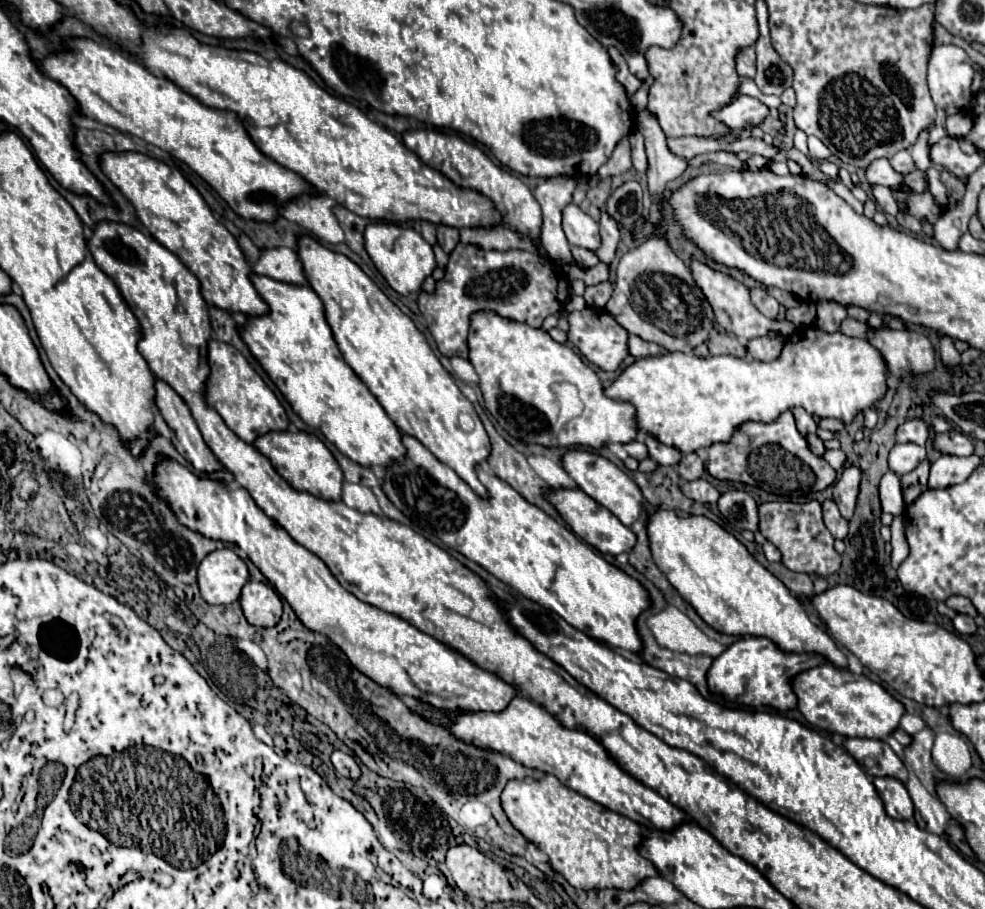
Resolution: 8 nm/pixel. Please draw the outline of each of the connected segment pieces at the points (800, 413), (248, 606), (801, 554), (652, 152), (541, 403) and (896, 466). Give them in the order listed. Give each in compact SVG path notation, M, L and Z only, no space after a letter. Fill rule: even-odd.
M792 408L792 414L796 418L796 426L800 430L800 434L810 434L810 432L816 432L818 424L814 422L814 418L804 410L804 408Z
M248 582L242 588L240 604L246 620L258 628L276 626L282 618L282 600L270 584Z
M816 500L808 504L792 504L792 502L762 504L760 532L782 552L782 564L794 572L828 576L840 568L840 554L834 550L834 538L822 522L820 502Z
M646 110L638 112L638 132L646 140L646 156L648 156L646 176L648 176L648 186L654 198L650 218L652 222L658 222L662 216L660 204L664 200L664 186L668 180L678 178L688 168L688 160L678 158L672 152L668 152L664 132L660 130L656 118L652 118L652 114L648 114ZM668 176L674 176L674 178L668 178Z
M474 314L468 346L470 362L480 376L486 410L516 440L524 444L540 444L544 448L600 450L608 444L628 444L638 438L636 408L630 402L608 398L596 372L566 344L554 342L546 330L508 322L496 314ZM558 380L574 384L584 402L584 414L571 420L562 431L556 428L558 402L552 392L552 384Z
M906 442L906 444L896 444L890 450L888 464L890 464L892 472L896 472L898 476L904 476L904 474L912 472L924 458L926 458L926 448L924 446Z

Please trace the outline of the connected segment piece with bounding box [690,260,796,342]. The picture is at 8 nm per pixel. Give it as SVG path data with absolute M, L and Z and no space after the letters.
M696 260L692 262L690 270L692 270L692 276L694 276L696 284L698 284L700 290L704 292L706 300L710 302L710 306L712 306L712 310L714 310L714 316L716 316L716 322L718 322L728 334L734 334L734 336L740 338L742 342L748 342L748 340L752 340L752 338L756 338L756 336L766 336L768 332L778 332L778 334L782 334L784 338L788 338L788 336L796 330L796 326L794 326L792 322L788 322L788 320L770 320L770 318L766 318L766 316L752 304L752 300L750 300L750 290L748 290L744 284L740 284L738 280L734 280L734 278L722 274L722 272L716 272L716 270L712 270L712 268L708 268L706 264L700 264L700 262L696 262Z

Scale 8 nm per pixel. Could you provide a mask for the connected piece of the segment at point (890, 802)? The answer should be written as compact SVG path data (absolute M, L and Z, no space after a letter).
M874 778L872 780L880 800L884 802L886 814L900 820L914 818L914 804L906 786L896 778Z

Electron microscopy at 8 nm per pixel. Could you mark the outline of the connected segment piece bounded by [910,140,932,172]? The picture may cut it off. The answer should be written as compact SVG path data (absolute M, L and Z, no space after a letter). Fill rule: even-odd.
M920 140L920 142L916 142L916 146L912 146L910 148L910 154L912 154L912 158L914 158L914 162L916 162L916 166L920 168L920 170L928 170L930 166L932 166L932 162L930 162L930 158L928 158L928 150L926 150L926 144Z

